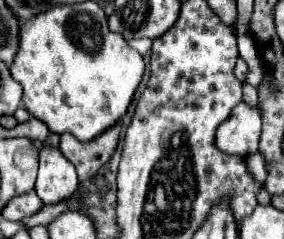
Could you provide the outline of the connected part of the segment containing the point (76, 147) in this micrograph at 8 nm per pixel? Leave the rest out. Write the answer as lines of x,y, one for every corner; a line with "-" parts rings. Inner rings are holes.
120,123
112,125
108,133
100,133
96,141
76,141
70,133
64,133
60,137
60,151
66,155
68,161
76,167
78,177
92,177
96,171
108,161
118,145
120,135

